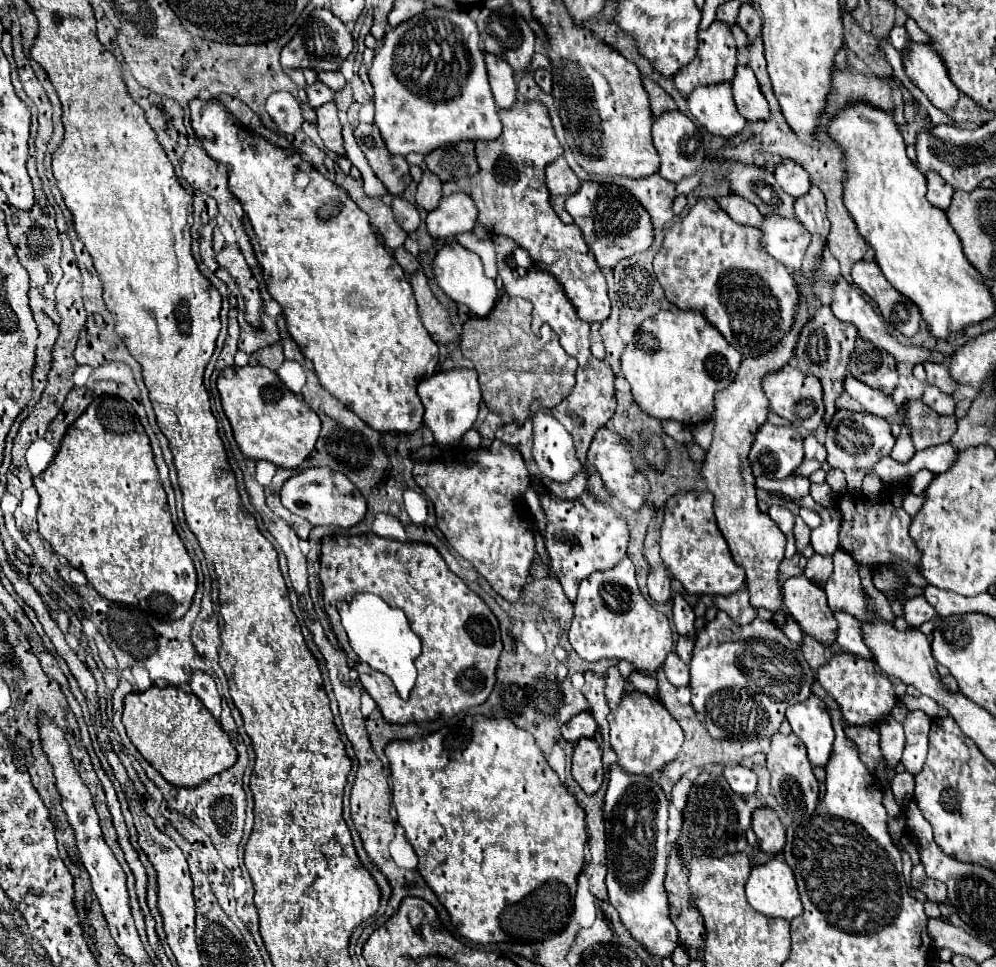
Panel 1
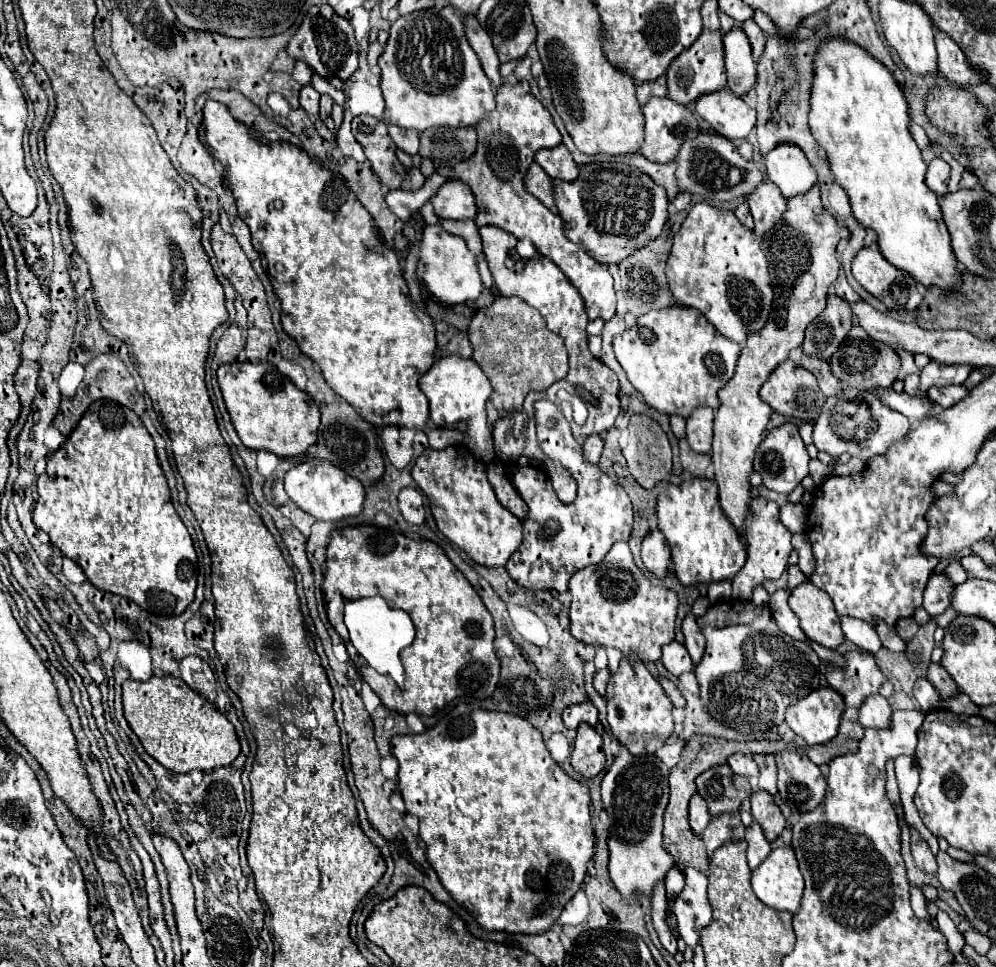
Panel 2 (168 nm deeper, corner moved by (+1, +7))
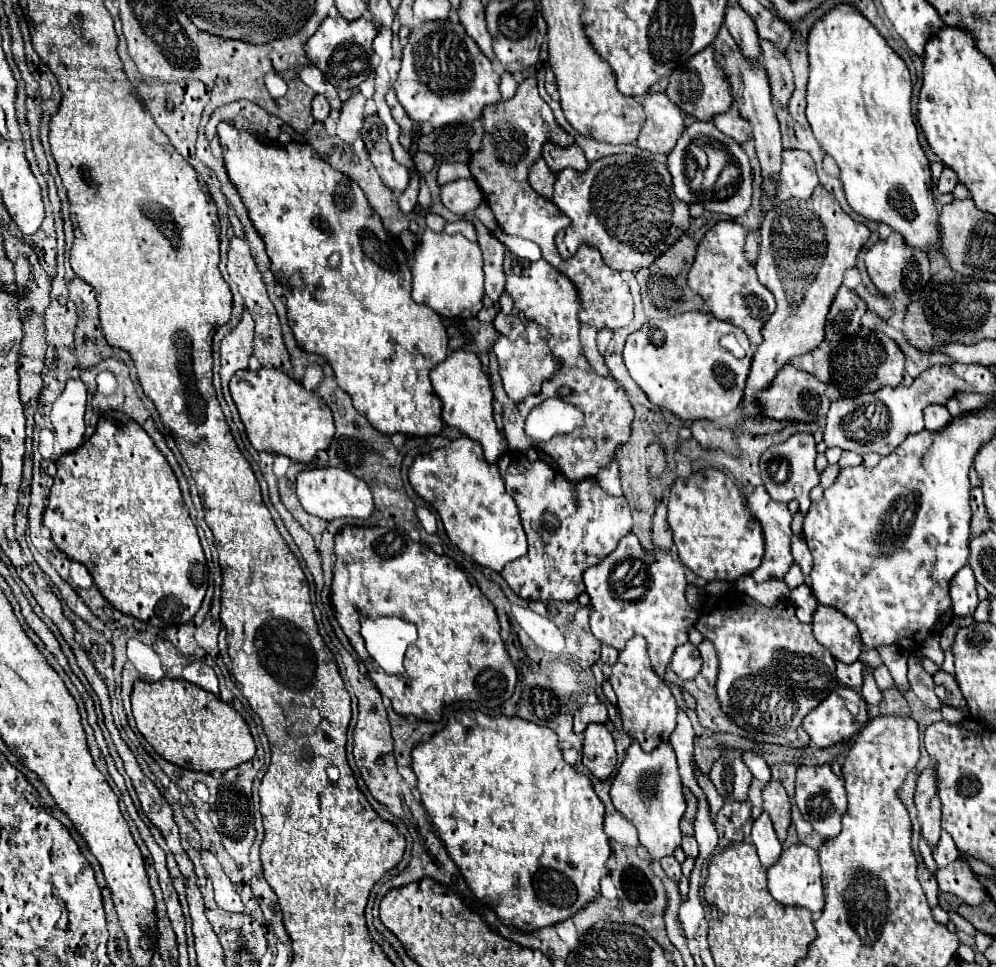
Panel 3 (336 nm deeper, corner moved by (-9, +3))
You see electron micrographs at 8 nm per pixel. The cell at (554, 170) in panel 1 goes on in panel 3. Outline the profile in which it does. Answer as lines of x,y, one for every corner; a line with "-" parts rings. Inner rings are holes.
546,143
542,153
544,153
544,161
548,163
550,171
554,171
554,173
558,173
566,167
572,167
578,173
584,173
588,169
588,161
576,143
570,147
558,147
554,143

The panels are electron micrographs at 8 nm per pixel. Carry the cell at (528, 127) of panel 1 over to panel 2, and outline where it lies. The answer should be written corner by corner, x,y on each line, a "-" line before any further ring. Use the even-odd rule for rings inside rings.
518,81
514,85
502,83
496,95
496,109
490,111
476,125
478,131
478,147
476,153
456,163
454,167
440,167
437,172
448,179
460,179
470,185
478,215
476,225
494,225
500,227
514,237
528,237
534,247
548,259
552,259
570,279
570,283
578,289
584,299
588,319
602,317
604,321
612,319
616,313
616,295
612,289
612,275
602,269
598,261
594,261
580,245
568,241
564,237
564,223
558,215
554,215
546,205
542,205
536,197
528,195
524,187
524,175
534,161
534,153
544,147
556,147
562,143
560,131
556,129
552,115
544,109
544,105
532,95
526,81

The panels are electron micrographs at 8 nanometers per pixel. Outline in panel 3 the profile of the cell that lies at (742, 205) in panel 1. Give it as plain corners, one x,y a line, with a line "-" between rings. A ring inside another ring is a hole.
758,229
750,231
748,237
746,237
746,255
748,255
750,261
754,261
758,257
758,253
760,253
760,241
758,241
758,237
760,237

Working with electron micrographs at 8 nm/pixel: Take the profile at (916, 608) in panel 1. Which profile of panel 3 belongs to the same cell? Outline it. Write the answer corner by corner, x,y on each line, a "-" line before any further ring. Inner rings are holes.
964,565
950,581
950,599
952,599
952,613
954,617
972,615
978,607
976,595
976,579
968,565

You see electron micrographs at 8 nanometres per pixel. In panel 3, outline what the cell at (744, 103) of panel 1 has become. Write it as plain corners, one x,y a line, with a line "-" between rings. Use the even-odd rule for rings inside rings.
740,5
726,9
726,21
724,23
726,23
730,35
734,37
734,41
738,43
742,55
750,61
760,61
762,51
760,51
756,27
754,27
752,19
740,9

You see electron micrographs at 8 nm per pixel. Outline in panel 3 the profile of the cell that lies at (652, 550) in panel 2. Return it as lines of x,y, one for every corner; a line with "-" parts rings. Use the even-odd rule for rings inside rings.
658,503
654,513
654,525
652,525
652,545
660,551
670,551
672,547
672,529
666,521
666,507

